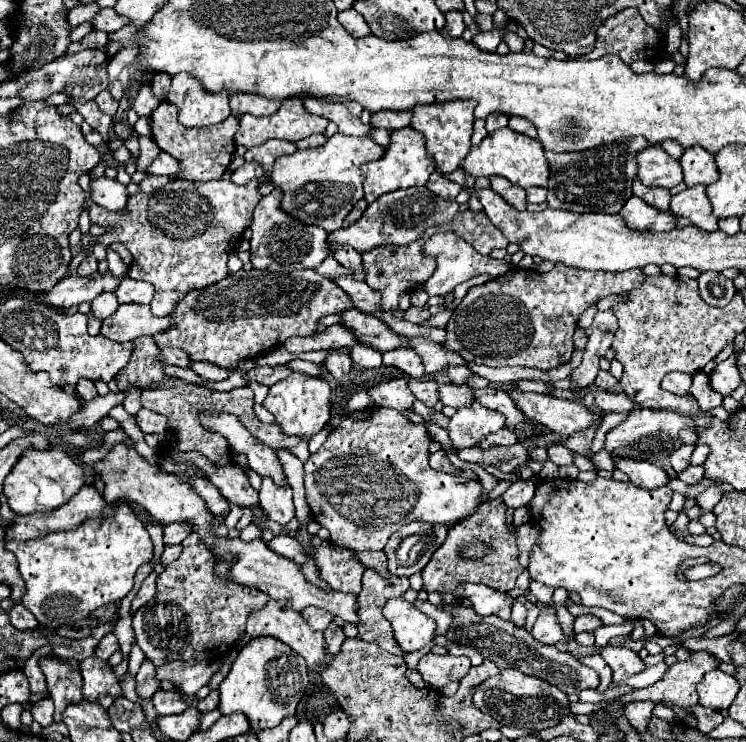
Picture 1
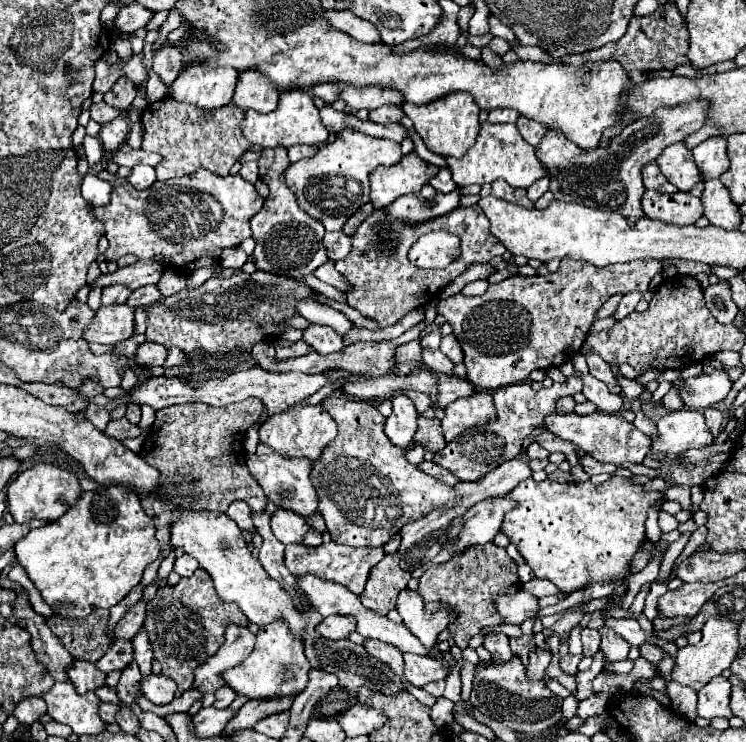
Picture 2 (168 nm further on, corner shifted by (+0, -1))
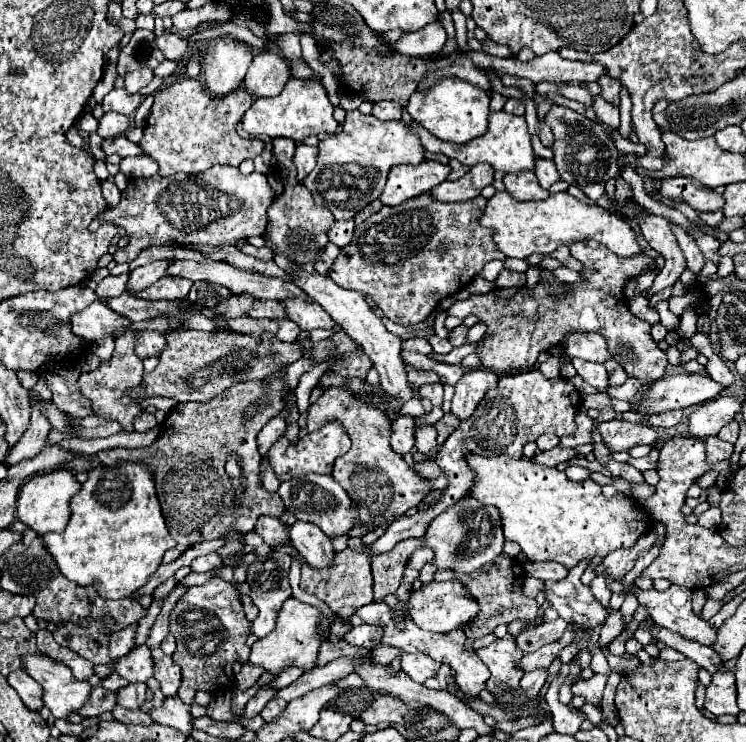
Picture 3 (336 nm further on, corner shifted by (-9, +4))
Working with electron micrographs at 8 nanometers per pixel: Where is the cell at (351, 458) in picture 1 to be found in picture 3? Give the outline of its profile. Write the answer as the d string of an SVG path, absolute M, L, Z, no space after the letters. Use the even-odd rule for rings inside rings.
M335 387L335 389L327 389L319 397L319 401L309 407L307 431L311 433L321 429L329 421L341 423L353 443L349 453L345 453L335 461L331 475L351 495L353 507L359 511L361 525L367 525L371 521L379 525L385 519L393 521L405 515L407 509L417 507L421 503L421 499L429 493L431 483L419 477L403 461L401 455L393 453L393 449L389 447L391 421L379 409L375 409L365 401L359 401L359 397L355 397L353 393Z

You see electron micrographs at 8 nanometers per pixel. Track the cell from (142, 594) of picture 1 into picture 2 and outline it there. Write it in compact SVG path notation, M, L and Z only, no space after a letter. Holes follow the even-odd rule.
M144 600L136 602L128 612L126 616L118 622L118 626L114 628L114 636L116 638L134 638L134 634L138 634L138 630L142 628L142 622L144 622Z

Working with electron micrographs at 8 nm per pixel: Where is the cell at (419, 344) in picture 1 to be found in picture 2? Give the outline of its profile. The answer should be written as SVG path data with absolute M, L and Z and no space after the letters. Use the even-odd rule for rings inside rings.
M434 330L434 332L426 334L426 336L420 340L420 344L422 344L422 348L424 348L424 350L426 350L426 348L438 350L438 348L440 348L440 340L442 340L442 334L440 334L440 330Z

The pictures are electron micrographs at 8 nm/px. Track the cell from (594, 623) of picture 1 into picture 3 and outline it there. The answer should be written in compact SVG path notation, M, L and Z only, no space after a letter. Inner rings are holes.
M641 623L643 629L651 631L651 635L659 637L659 641L663 641L665 645L681 651L685 657L693 659L695 663L699 663L703 669L707 669L711 675L715 675L717 671L723 669L723 661L719 655L715 655L713 647L705 647L705 645L699 645L695 641L689 641L685 637L679 637L679 633L671 633L669 629L657 629L657 627L647 627L645 623Z

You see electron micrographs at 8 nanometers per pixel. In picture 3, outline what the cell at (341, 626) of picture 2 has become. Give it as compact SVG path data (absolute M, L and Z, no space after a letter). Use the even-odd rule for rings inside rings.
M361 625L361 627L353 627L347 635L345 641L353 647L365 647L365 649L373 649L381 643L383 631L375 625Z

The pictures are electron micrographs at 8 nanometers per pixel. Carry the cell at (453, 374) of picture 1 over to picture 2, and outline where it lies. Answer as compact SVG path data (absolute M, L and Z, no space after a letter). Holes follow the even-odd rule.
M424 350L424 352L422 352L422 362L424 362L432 372L454 374L454 364L452 364L450 358L444 356L440 350Z

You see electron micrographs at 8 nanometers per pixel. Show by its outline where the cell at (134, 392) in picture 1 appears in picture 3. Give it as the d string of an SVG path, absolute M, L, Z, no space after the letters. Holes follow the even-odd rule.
M143 411L143 413L135 419L135 431L151 431L155 425L157 425L155 415L151 415L151 413L147 413L147 411Z

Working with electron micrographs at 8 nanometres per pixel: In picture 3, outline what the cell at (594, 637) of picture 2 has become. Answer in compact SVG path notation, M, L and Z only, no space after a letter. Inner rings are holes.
M617 611L617 613L611 613L603 625L603 631L601 631L601 637L599 637L599 643L601 647L609 645L625 627L625 621L623 621L623 615Z

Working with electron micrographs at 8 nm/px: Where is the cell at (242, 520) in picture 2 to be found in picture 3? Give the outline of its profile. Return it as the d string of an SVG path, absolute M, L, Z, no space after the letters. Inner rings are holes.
M259 517L255 531L263 537L263 541L275 549L275 547L283 547L289 545L289 531L285 529L285 525L279 519L271 519L271 517Z

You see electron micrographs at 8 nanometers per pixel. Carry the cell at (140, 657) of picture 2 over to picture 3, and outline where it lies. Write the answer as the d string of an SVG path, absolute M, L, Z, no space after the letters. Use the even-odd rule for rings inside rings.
M177 585L163 601L163 607L161 607L161 613L157 615L155 619L155 625L151 627L151 633L149 633L149 639L147 639L147 645L149 647L161 647L161 641L167 637L169 633L169 615L171 615L171 609L173 605L177 605L179 597L183 597L183 593L187 591L185 585Z

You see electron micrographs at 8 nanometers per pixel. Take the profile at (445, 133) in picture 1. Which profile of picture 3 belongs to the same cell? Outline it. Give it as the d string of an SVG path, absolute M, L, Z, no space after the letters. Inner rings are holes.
M443 77L435 85L423 91L415 91L407 103L407 113L411 115L411 121L423 125L423 129L427 129L437 139L467 143L487 131L489 101L489 93L485 93L477 85L471 85L469 81L463 81L459 77Z

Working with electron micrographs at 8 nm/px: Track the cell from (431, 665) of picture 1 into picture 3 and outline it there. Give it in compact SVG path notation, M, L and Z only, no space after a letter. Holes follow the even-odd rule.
M403 653L401 655L401 669L417 683L425 683L425 679L433 677L437 673L441 665L437 661L433 661L429 655L425 653L417 653L417 655L409 655Z

